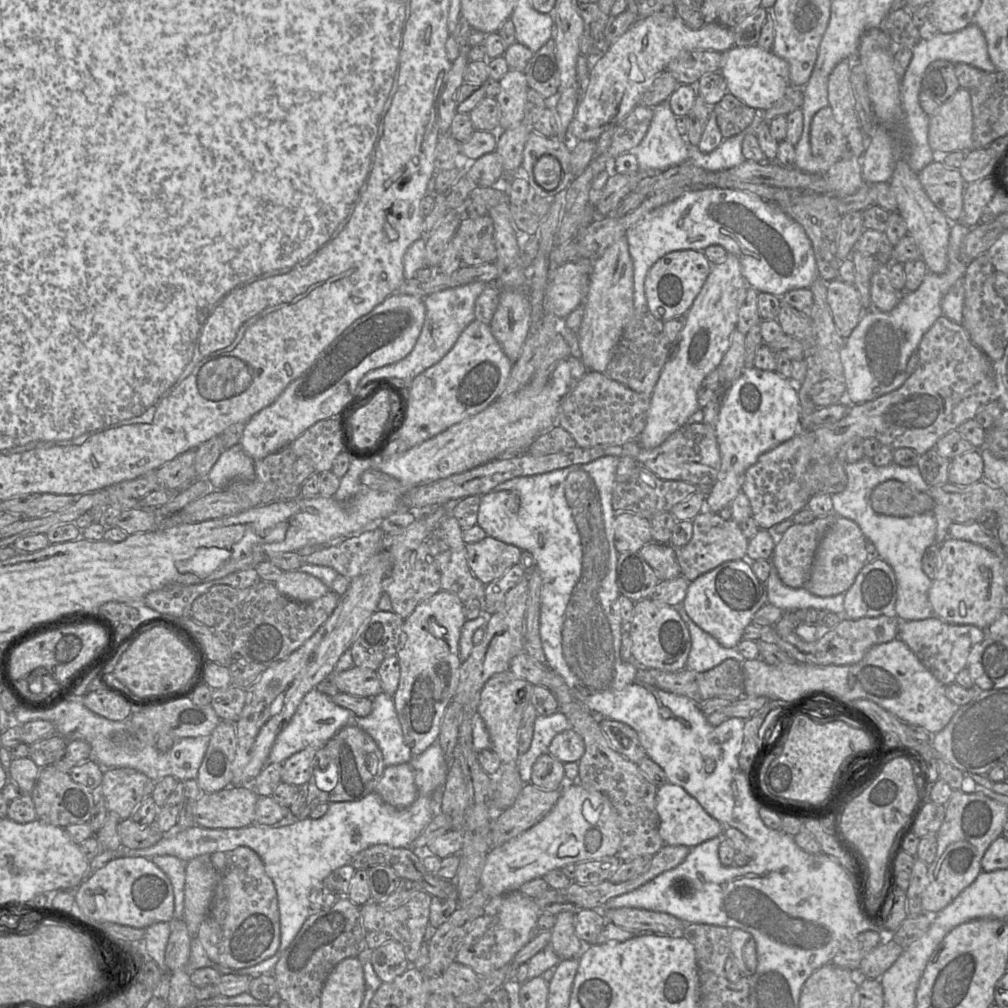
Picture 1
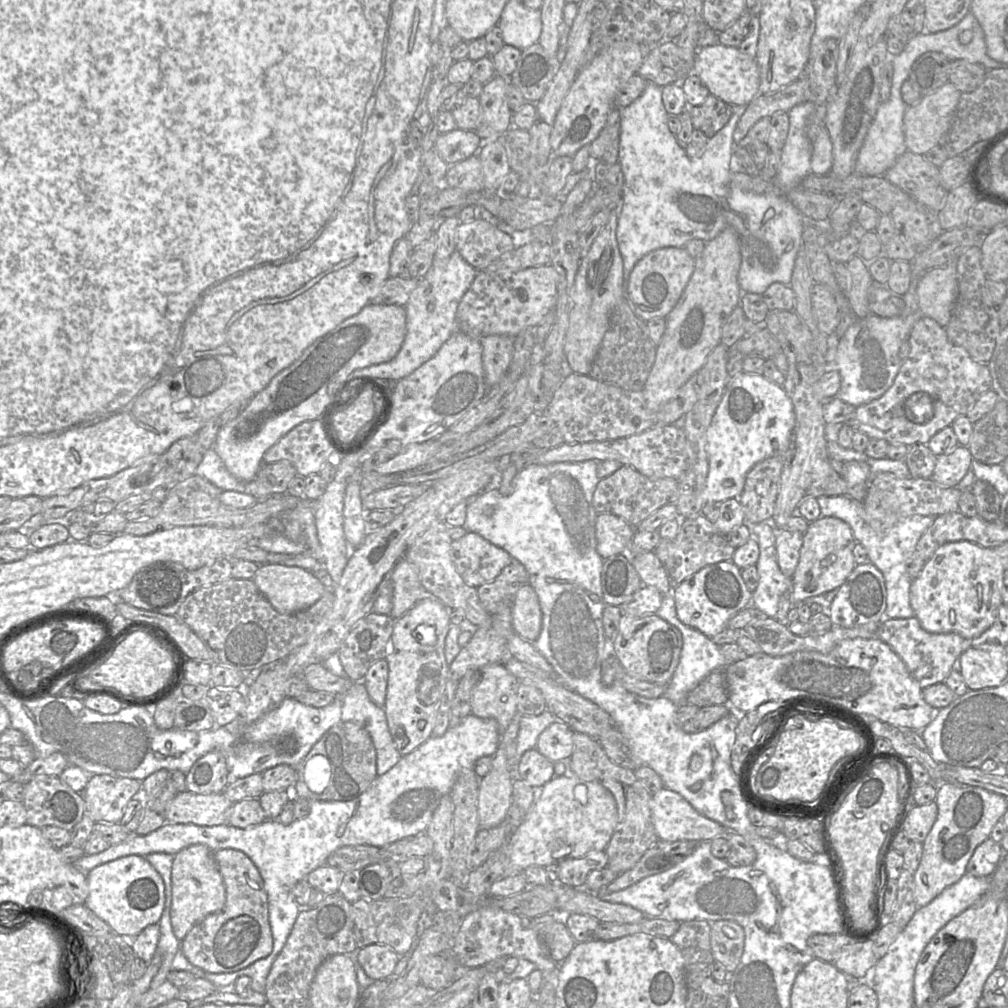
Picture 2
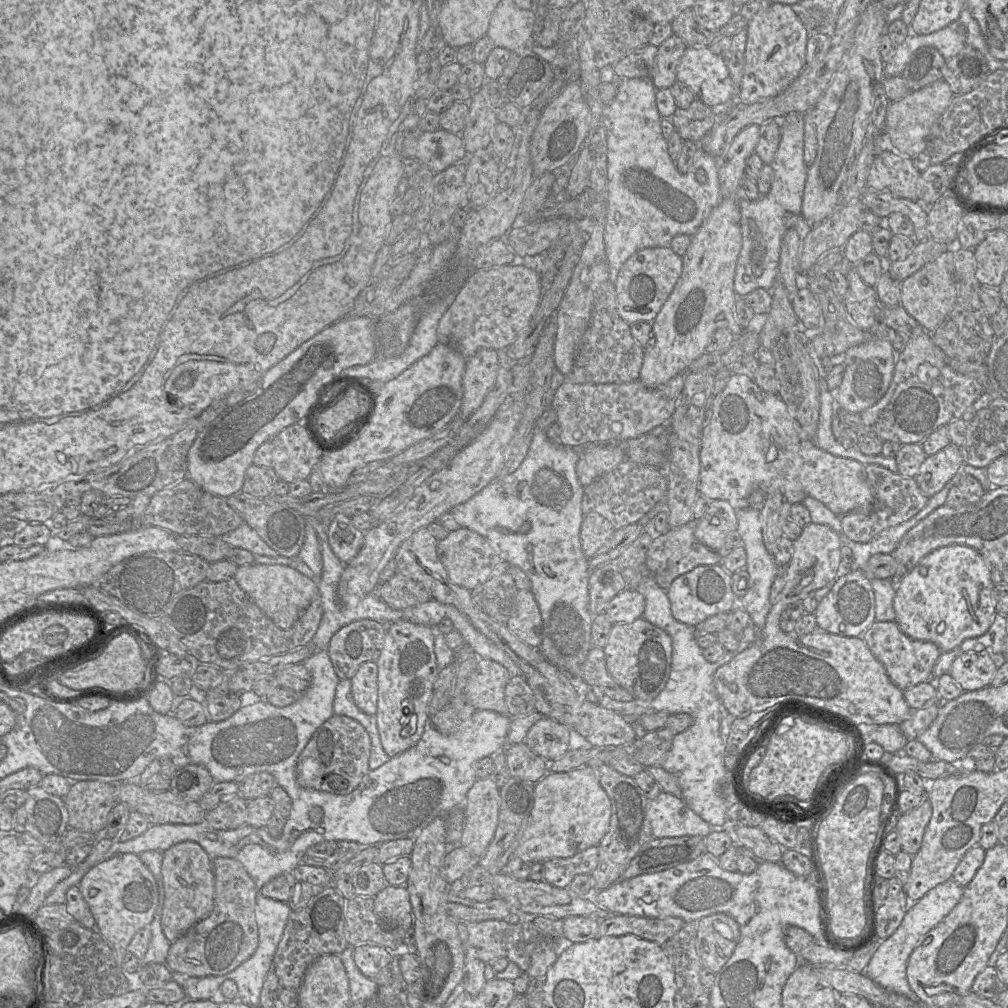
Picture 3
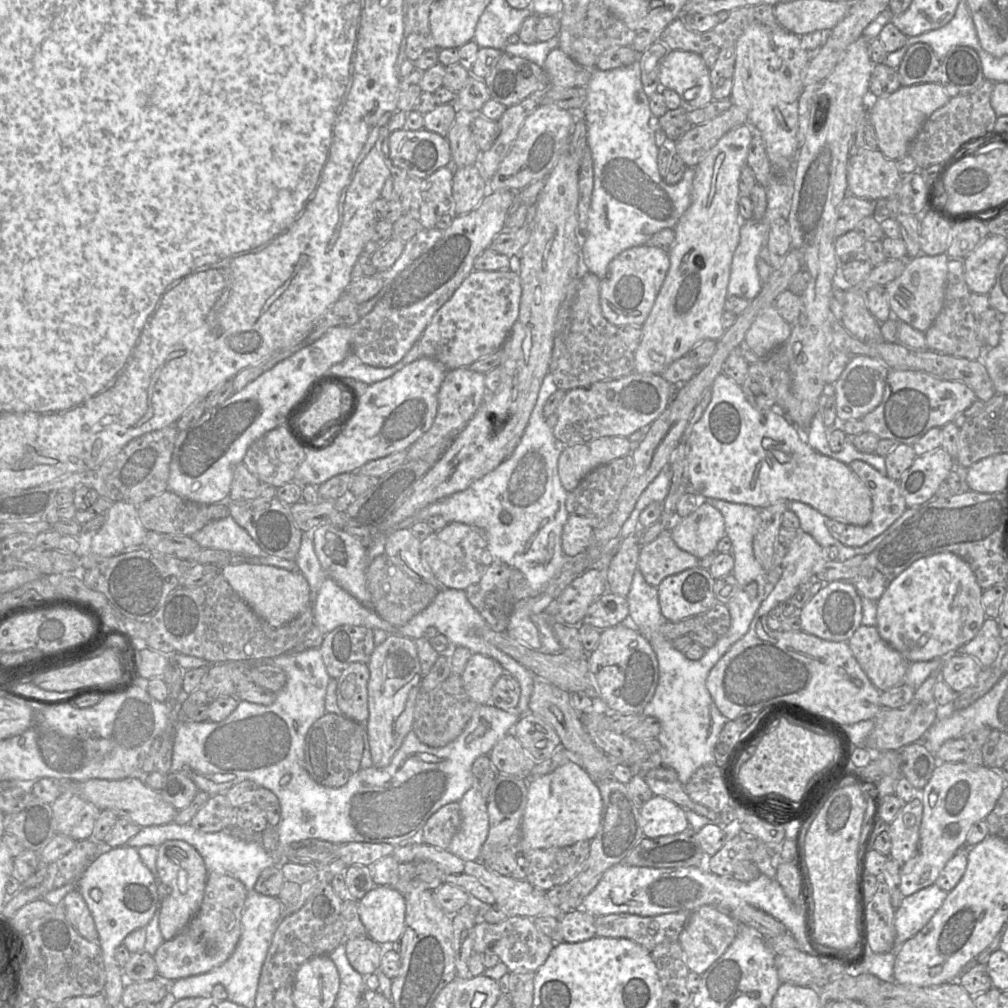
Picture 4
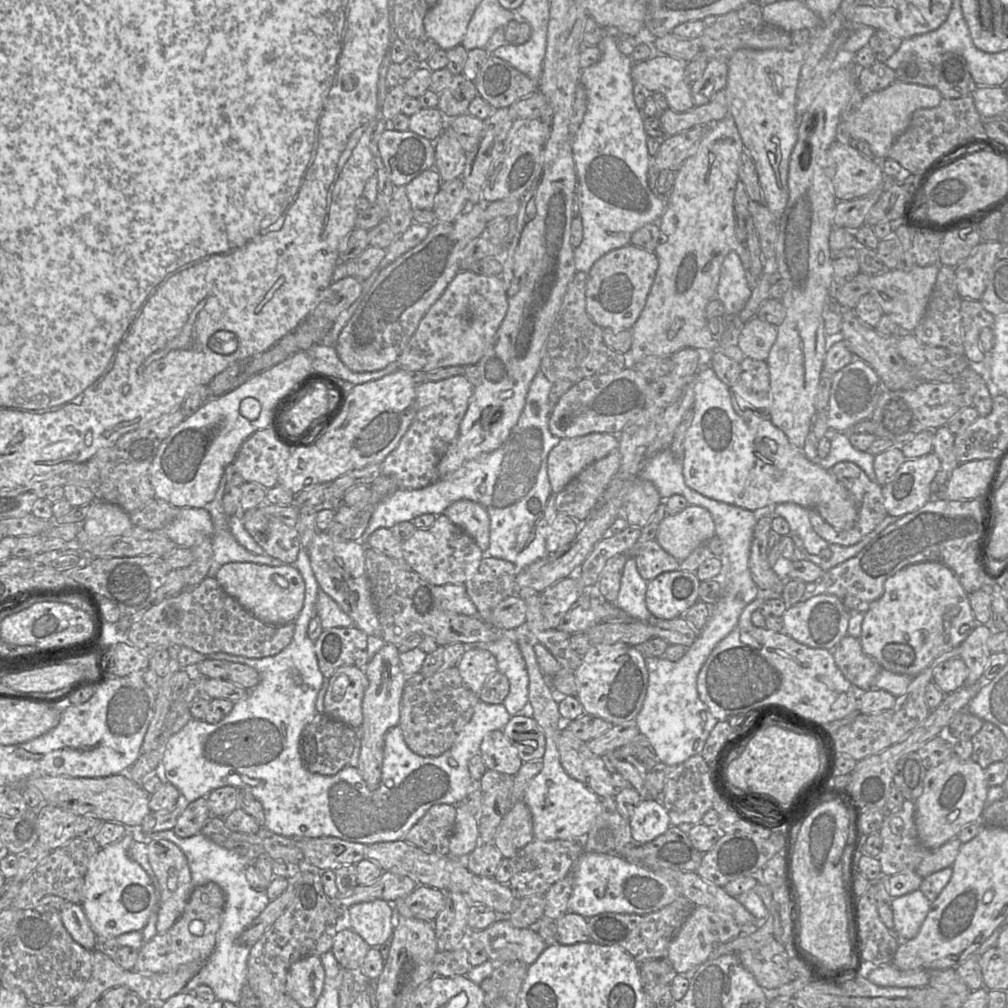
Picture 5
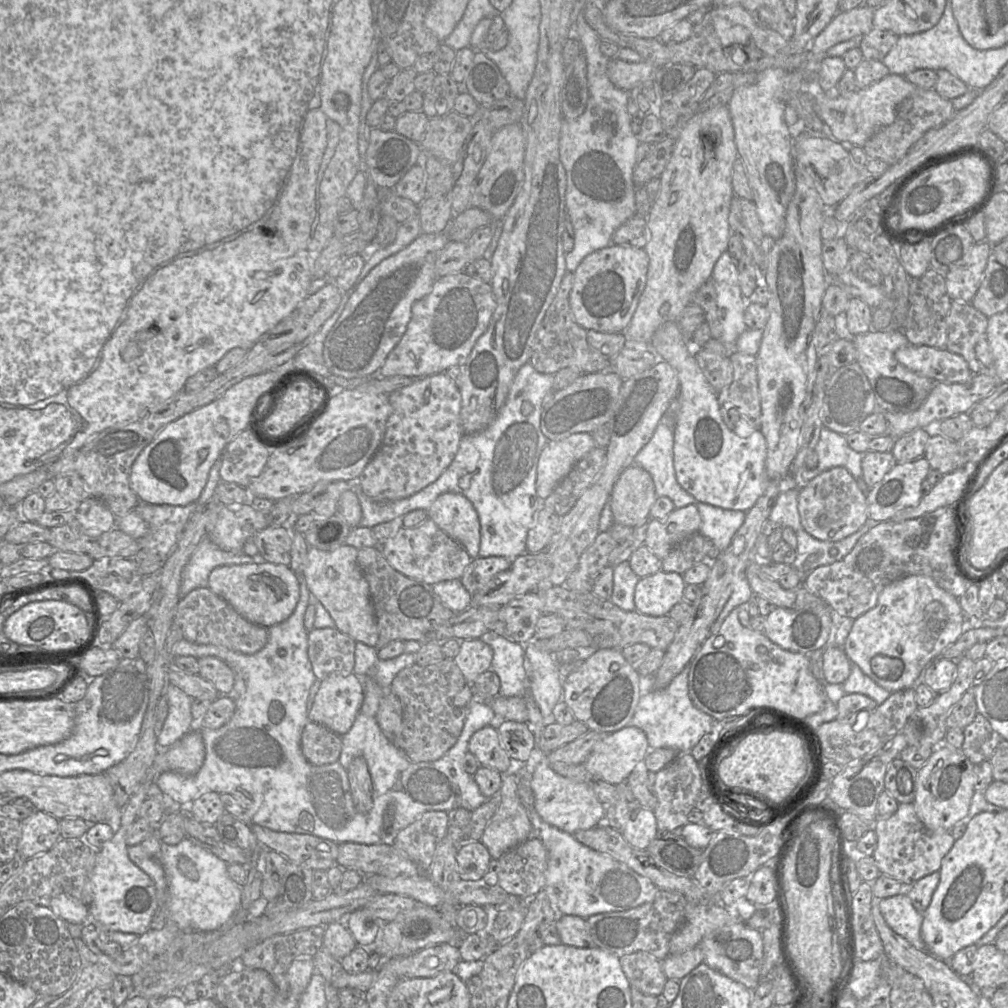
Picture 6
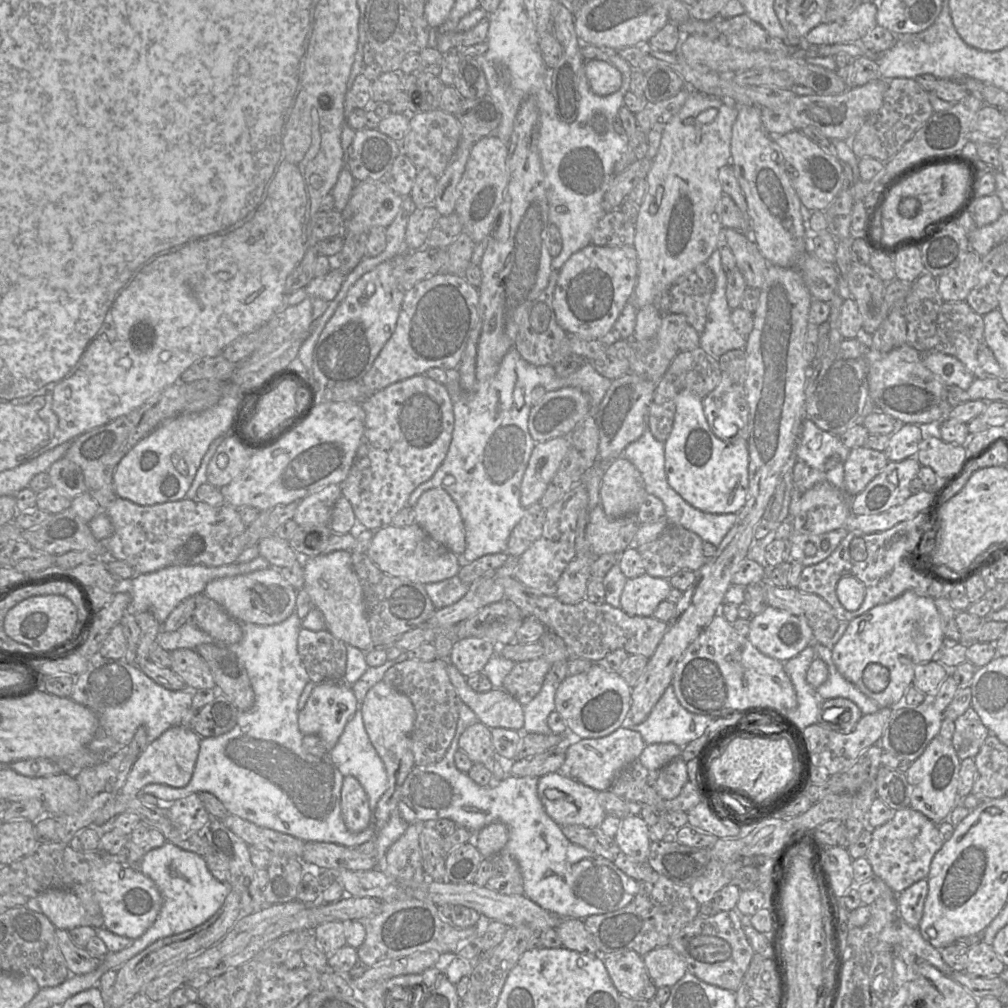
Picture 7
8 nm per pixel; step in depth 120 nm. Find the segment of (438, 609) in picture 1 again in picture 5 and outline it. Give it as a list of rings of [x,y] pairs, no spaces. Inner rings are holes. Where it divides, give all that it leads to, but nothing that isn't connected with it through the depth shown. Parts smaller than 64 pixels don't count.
[[[386,643],[364,668],[369,684],[362,700],[363,721],[359,727],[361,749],[357,770],[370,790],[379,786],[385,736],[389,730],[399,725],[400,704],[406,682],[399,655],[396,645]]]

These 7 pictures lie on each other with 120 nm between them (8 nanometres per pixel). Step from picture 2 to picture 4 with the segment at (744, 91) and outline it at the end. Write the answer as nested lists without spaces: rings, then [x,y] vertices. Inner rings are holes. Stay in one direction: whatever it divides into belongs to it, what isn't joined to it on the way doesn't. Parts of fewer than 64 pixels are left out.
[[[674,50],[664,58],[659,81],[662,89],[671,89],[681,98],[687,111],[701,108],[713,100],[710,69],[700,54]]]

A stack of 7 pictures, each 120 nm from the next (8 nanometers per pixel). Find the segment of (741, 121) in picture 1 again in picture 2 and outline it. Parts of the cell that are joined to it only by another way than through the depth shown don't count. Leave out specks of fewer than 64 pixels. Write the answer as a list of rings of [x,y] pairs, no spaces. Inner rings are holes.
[[[709,95],[700,106],[686,106],[686,110],[689,111],[694,129],[711,138],[729,121],[733,106],[716,96]]]

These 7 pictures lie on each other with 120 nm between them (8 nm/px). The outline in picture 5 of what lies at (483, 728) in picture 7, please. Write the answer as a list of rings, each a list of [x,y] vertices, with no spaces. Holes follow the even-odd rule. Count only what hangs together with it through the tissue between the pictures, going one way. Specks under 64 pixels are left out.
[[[502,730],[489,732],[482,740],[480,755],[487,770],[514,776],[523,764],[518,751]]]

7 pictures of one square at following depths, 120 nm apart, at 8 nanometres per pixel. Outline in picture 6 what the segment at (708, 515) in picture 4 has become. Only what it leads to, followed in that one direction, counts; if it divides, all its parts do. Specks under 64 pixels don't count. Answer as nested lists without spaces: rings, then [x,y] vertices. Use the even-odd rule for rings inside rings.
[[[695,505],[675,509],[664,518],[650,519],[644,545],[658,558],[665,558],[671,549],[699,531],[701,516]]]

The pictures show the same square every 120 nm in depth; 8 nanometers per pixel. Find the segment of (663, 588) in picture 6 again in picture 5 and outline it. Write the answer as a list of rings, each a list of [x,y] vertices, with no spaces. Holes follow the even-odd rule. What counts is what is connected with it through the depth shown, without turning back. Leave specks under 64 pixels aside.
[[[669,571],[647,582],[645,602],[654,619],[673,619],[699,601],[701,581],[695,572]]]

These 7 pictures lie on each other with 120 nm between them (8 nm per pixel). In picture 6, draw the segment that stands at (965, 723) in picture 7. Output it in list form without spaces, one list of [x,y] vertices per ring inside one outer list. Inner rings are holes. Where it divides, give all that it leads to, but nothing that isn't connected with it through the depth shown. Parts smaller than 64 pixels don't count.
[[[977,714],[971,724],[963,730],[964,742],[961,752],[974,765],[989,761],[998,744],[1004,740],[989,723],[989,721]]]

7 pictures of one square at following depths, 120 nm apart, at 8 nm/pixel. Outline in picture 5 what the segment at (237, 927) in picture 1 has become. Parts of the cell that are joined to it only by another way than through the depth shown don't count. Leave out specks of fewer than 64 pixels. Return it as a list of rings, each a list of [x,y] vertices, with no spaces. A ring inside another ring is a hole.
[[[214,882],[194,887],[181,916],[173,926],[143,943],[138,950],[134,971],[163,973],[192,961],[206,961],[215,949],[225,901],[224,891]]]

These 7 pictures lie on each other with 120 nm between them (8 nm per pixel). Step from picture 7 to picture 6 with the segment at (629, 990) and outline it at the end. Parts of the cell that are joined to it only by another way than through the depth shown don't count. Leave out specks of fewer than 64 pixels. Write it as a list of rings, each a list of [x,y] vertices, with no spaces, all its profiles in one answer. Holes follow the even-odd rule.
[[[642,951],[619,958],[631,988],[646,995],[662,995],[667,977],[662,970],[661,960]]]

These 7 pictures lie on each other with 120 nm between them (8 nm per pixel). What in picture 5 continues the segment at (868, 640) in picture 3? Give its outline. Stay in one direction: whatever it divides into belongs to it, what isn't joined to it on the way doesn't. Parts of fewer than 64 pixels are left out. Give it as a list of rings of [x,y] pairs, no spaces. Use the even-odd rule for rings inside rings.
[[[846,635],[831,652],[837,667],[850,683],[864,691],[873,688],[873,681],[882,668],[864,653],[859,638]]]

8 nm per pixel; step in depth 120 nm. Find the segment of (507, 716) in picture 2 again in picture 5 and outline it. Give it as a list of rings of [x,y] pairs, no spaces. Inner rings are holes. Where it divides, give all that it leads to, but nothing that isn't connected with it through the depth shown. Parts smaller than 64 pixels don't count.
[[[467,647],[456,667],[465,685],[478,695],[486,680],[497,672],[497,660],[489,651]]]

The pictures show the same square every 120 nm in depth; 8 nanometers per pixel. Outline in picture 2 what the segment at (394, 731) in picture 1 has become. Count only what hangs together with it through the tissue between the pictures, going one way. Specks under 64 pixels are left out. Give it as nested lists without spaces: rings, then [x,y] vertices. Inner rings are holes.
[[[353,682],[342,695],[341,721],[357,723],[368,731],[376,748],[378,776],[388,772],[402,758],[389,731],[384,708],[373,703],[363,683]]]

